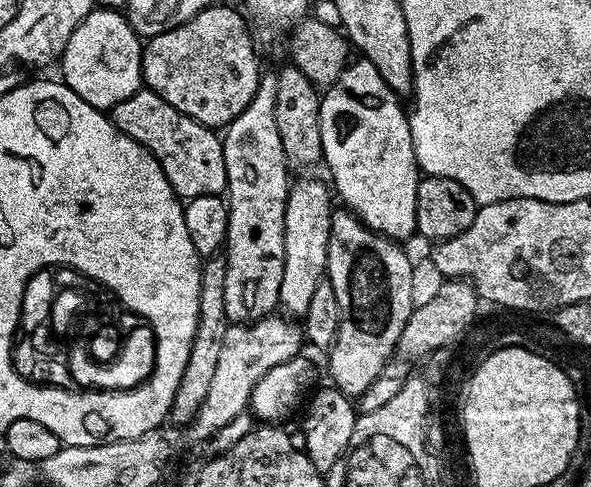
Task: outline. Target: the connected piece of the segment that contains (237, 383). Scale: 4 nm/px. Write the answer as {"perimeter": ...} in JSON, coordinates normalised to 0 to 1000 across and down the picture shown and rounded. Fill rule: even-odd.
{"perimeter":[[[455,649],[435,661],[387,667],[376,725],[369,731],[369,756],[355,797],[349,805],[349,821],[342,821],[342,838],[335,838],[330,858],[321,869],[325,891],[332,899],[357,901],[369,879],[377,879],[396,862],[396,854],[415,848],[421,840],[425,809],[431,791],[450,772],[457,756],[479,747],[494,733],[506,729],[511,715],[511,678],[499,659],[486,651]]]}

